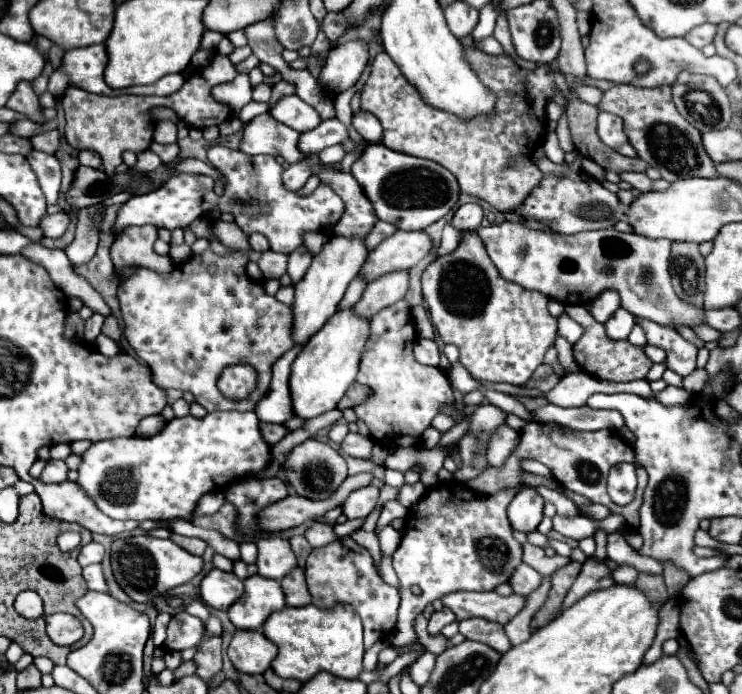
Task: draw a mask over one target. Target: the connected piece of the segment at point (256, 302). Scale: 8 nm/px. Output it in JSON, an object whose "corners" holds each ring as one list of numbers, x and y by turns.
{"corners":[[218,221,218,223,212,223,212,231,217,236,218,240,222,242,229,252,223,256,215,254,211,248,200,254,193,254,182,265,176,265,172,269,172,273,168,275,158,275,146,267,136,267,136,271,128,277,122,279,122,283,118,285,118,299,120,299,120,307,122,307,122,319,124,319,124,335,130,343,130,347,136,351,136,355,148,363,148,367,152,369,152,377,154,377,154,383,162,389,180,389,180,391,190,391,196,399,196,403,200,403,208,413,212,411,254,411,256,409,256,403,260,401,260,397,248,397,244,401,228,401,216,387,216,379,220,375,220,371,226,367,226,365,236,365,236,363,248,363,252,367,256,367,258,371,258,377,262,377,262,393,268,391,268,385,270,385,270,379,272,379,272,365,276,363,276,359,280,359,288,349,294,347,292,343,292,337,290,337,290,329,292,329,292,311,290,307,286,307,284,303,280,303,276,297,270,297,266,295,262,289,260,289,260,283,258,281,252,281,246,274,246,267,249,262,246,254,250,249,248,237,238,229,236,223,226,223,226,221]]}

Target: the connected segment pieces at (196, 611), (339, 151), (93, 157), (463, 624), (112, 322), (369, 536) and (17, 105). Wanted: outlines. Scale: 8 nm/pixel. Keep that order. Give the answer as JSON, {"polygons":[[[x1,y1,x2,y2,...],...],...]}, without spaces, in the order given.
{"polygons":[[[192,601,188,607,184,607,190,615,194,615,194,617,198,617,202,623,206,623,208,621,208,615,210,615,210,611,208,611,208,607,204,605,204,603,200,603,200,601]],[[332,145,332,147,320,151,320,163,330,165,330,163,336,163,336,161,342,161,344,155,346,155,344,145]],[[80,151,80,163,86,167,92,167,92,169,100,169,100,165,102,165,100,155,94,151]],[[478,617,478,619,464,619,458,623,460,623,460,633,466,639,482,641,488,647,496,649,498,653,506,653,512,647,506,637,504,625,496,625,496,621,484,621,482,617]],[[108,315,108,317,104,319,102,333,108,335,108,337,112,337,112,339,116,339,116,341,120,339,120,327,118,327,118,319,116,319,114,315]],[[362,528,353,531,350,537,355,540,359,545,368,549,369,553,374,559,375,567,379,571,381,560,381,549,378,537,374,532,366,532]],[[20,81,20,85,16,87,16,93,12,93,12,97,8,99,8,107,14,111,24,113,28,119,36,121,36,123,44,123,46,119,42,117,42,107,38,103,36,93,32,91,30,81]]]}

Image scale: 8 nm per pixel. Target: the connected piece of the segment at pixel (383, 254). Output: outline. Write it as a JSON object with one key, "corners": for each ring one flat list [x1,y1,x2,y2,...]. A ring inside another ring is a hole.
{"corners":[[396,231,392,237,384,239,366,259,360,273,366,281,380,277,382,273,412,269,418,265,432,249,432,239,426,231]]}

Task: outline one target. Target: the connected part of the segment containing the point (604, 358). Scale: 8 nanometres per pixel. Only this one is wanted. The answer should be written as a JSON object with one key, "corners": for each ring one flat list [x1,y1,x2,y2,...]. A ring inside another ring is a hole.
{"corners":[[566,305,566,311,574,321,578,321,584,327,584,335,574,343,574,359,582,371,586,371,592,377,608,379,608,381,646,379,646,375,652,367,652,361,644,355,642,347,636,347,628,341,610,341,606,337,604,325,600,325,582,305]]}

